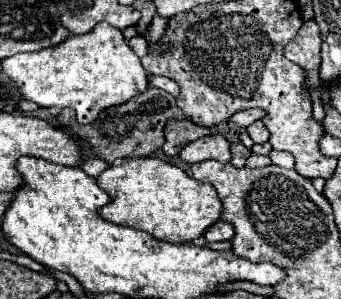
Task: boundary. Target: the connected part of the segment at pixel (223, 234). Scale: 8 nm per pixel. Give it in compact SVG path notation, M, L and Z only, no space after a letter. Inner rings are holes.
M217 220L211 228L205 230L205 240L207 242L219 242L219 240L231 240L233 238L233 226L229 222Z

